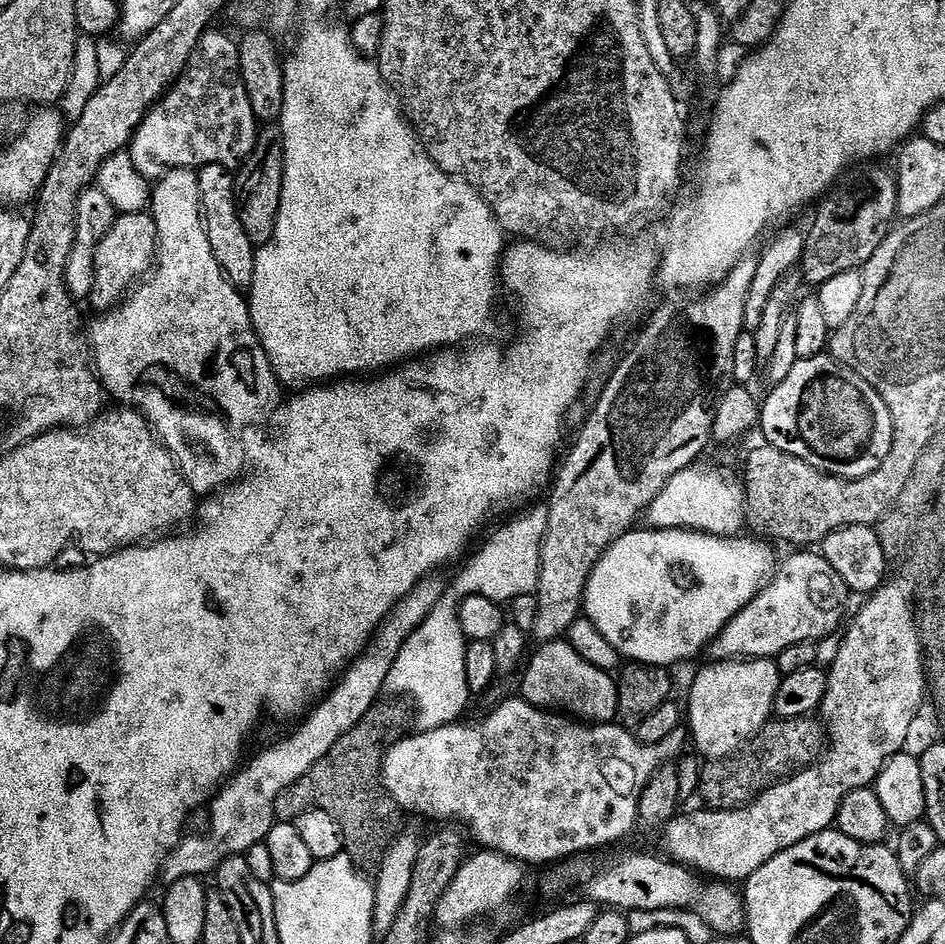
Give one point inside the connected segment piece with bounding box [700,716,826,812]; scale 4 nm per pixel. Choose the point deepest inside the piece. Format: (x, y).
(787, 747)

